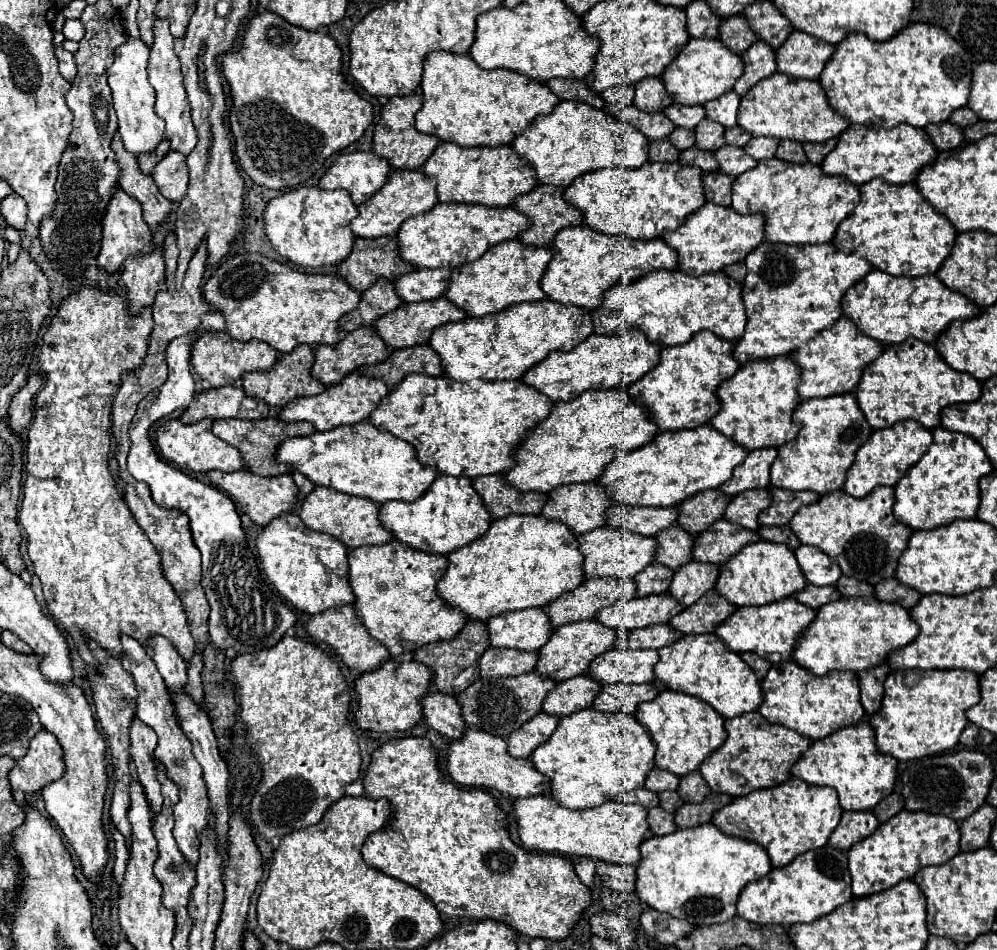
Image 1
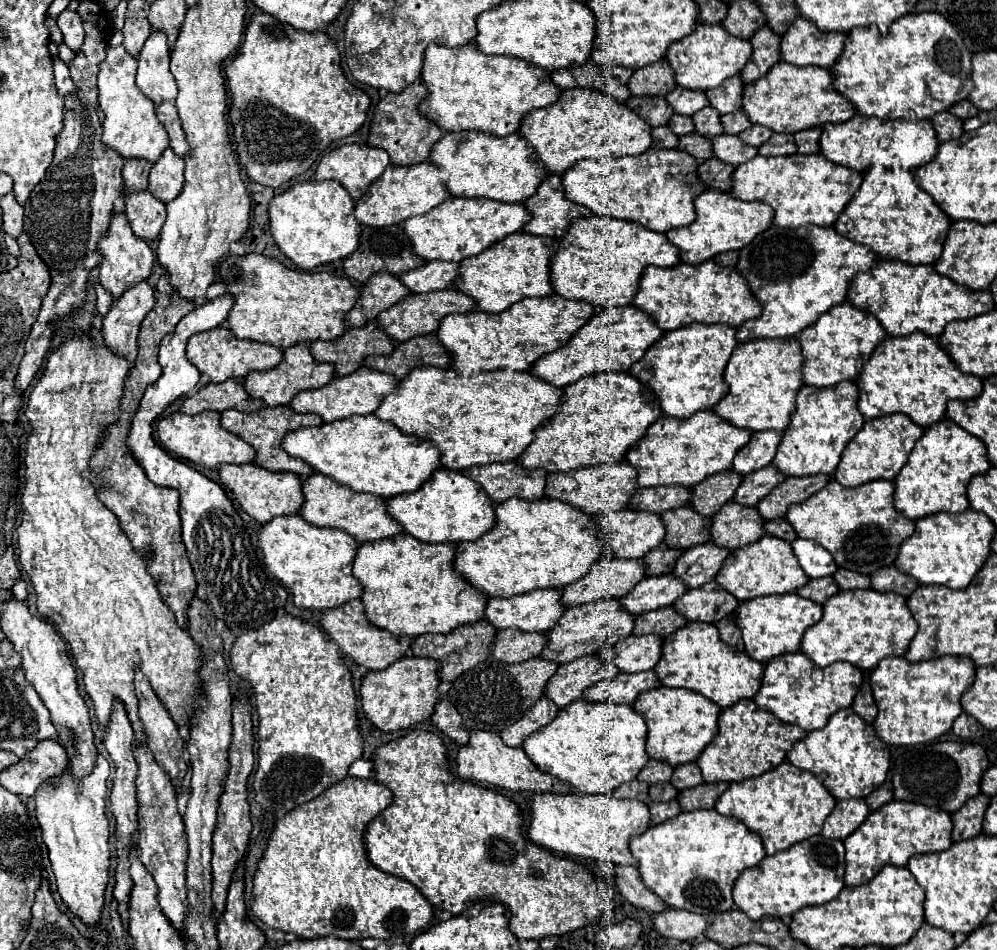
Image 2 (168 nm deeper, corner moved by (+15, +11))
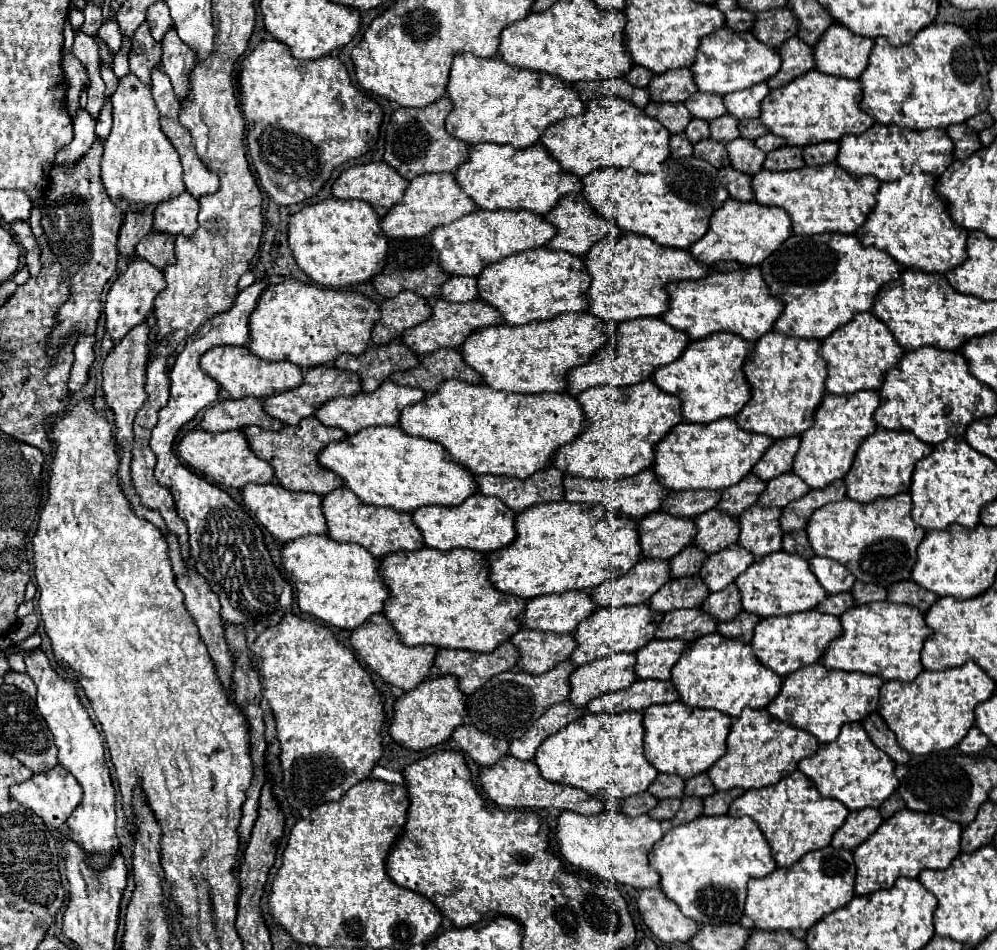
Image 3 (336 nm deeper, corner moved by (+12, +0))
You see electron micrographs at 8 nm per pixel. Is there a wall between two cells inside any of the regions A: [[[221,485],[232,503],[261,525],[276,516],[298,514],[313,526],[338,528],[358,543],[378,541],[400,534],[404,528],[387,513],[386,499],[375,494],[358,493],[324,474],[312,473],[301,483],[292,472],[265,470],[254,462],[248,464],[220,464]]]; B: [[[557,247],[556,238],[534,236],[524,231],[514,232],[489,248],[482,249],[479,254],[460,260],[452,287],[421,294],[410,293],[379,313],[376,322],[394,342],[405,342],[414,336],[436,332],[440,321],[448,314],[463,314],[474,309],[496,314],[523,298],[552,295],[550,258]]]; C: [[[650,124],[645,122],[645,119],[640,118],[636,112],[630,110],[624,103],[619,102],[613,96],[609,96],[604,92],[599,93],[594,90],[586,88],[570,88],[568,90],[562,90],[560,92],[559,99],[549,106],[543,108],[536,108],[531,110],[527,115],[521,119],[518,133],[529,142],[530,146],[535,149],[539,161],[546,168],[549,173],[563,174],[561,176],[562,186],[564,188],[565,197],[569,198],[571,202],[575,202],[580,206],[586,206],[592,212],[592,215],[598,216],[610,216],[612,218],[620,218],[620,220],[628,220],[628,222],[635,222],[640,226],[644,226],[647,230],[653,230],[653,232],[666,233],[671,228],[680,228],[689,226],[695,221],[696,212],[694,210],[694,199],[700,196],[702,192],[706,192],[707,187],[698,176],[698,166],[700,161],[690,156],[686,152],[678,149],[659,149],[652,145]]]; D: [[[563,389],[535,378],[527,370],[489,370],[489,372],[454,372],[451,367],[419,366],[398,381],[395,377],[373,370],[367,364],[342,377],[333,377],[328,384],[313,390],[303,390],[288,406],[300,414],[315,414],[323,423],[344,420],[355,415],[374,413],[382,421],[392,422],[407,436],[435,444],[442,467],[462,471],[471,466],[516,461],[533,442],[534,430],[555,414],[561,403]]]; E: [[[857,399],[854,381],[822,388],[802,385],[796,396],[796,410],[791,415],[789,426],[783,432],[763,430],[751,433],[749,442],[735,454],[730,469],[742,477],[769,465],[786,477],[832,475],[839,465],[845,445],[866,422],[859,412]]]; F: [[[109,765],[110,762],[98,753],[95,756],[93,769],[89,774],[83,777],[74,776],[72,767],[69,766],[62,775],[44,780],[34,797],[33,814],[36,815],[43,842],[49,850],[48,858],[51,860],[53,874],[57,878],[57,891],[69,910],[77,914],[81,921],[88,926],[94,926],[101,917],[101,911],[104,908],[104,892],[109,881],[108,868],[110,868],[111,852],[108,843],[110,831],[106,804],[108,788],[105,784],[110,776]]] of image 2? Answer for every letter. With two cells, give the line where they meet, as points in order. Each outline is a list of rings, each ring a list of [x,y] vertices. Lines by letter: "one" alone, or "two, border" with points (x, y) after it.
A: two, border (302, 483), (303, 500), (298, 513)
B: two, border (452, 287), (465, 293), (473, 301), (474, 308)
C: two, border (652, 146), (638, 154), (586, 157), (576, 161), (562, 173)
D: two, border (398, 381), (385, 397), (374, 412)
E: two, border (783, 432), (770, 461), (771, 464)
F: one

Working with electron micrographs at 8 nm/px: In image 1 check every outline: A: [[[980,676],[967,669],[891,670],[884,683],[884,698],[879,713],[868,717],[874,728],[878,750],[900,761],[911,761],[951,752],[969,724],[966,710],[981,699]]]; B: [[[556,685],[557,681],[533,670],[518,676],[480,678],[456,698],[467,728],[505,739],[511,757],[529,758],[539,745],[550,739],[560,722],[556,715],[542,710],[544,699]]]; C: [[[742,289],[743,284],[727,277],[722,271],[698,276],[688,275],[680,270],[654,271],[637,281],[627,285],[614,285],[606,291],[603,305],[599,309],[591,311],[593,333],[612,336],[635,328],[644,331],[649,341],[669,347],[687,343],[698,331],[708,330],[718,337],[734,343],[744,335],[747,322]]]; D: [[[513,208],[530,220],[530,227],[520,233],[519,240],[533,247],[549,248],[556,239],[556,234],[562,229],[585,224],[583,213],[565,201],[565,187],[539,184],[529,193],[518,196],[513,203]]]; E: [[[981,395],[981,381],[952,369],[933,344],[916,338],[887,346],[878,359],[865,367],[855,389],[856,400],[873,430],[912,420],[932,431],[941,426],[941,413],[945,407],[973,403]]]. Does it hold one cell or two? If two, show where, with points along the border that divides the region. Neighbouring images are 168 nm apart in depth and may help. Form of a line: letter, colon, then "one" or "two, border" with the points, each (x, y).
A: one
B: two, border (542, 712), (535, 714), (506, 739)
C: one
D: one
E: one

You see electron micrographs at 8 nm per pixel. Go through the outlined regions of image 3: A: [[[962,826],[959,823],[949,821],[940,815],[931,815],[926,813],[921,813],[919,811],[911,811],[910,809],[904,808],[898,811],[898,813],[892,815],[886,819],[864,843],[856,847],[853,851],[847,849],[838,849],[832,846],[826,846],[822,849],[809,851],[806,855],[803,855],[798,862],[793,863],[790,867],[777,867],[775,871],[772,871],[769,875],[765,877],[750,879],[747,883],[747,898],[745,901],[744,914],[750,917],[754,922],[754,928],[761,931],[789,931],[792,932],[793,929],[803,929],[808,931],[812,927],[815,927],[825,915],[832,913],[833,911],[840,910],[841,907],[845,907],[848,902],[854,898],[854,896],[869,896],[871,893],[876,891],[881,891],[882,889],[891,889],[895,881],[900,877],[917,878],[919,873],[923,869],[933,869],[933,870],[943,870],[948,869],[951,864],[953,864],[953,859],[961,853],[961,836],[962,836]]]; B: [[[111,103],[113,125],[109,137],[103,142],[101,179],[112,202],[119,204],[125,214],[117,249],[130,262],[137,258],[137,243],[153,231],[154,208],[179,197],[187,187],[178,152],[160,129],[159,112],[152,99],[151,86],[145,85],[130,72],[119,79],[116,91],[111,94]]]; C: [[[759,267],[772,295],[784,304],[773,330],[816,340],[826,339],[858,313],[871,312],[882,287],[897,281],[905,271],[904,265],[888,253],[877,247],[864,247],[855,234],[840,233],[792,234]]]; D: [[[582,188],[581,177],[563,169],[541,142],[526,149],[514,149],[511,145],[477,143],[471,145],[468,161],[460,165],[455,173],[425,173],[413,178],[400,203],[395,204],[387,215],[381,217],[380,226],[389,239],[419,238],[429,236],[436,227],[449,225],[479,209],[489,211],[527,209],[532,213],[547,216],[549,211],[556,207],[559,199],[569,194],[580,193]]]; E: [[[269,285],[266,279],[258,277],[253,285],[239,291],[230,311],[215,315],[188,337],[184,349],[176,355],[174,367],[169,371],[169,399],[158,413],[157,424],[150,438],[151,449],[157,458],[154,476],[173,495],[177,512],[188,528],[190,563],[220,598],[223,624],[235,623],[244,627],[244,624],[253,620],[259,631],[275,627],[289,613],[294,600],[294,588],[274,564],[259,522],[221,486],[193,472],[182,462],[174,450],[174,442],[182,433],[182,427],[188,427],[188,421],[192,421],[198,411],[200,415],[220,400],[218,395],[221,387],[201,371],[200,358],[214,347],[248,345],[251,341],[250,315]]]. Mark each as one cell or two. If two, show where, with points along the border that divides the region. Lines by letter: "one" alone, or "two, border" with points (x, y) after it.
A: two, border (853, 851), (852, 857), (855, 864), (853, 891), (855, 895)
B: two, border (153, 208), (148, 206), (141, 212), (130, 209), (124, 213)
C: one
D: two, border (455, 173), (454, 176), (457, 184), (479, 208)
E: one

